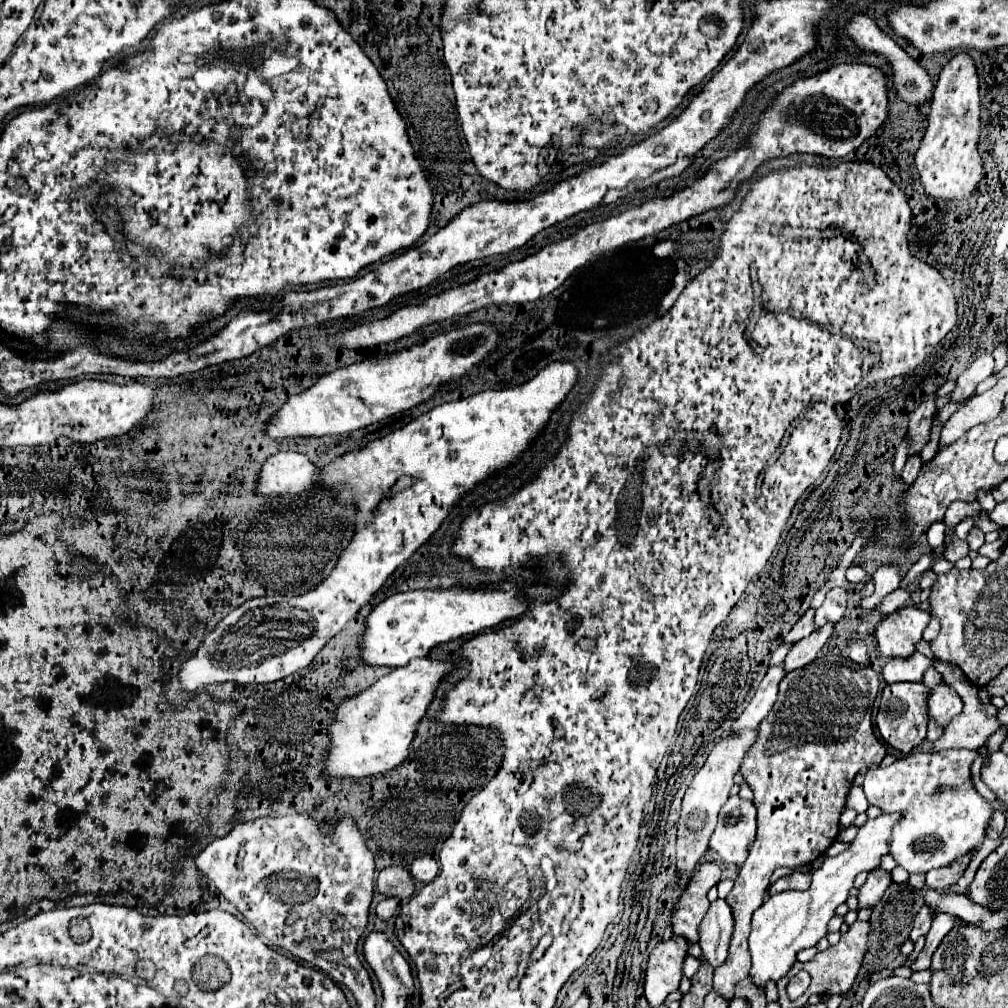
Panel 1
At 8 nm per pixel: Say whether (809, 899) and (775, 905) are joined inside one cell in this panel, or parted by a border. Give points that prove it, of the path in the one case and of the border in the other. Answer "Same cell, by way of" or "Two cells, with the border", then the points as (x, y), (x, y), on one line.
Same cell, by way of (792, 900)

